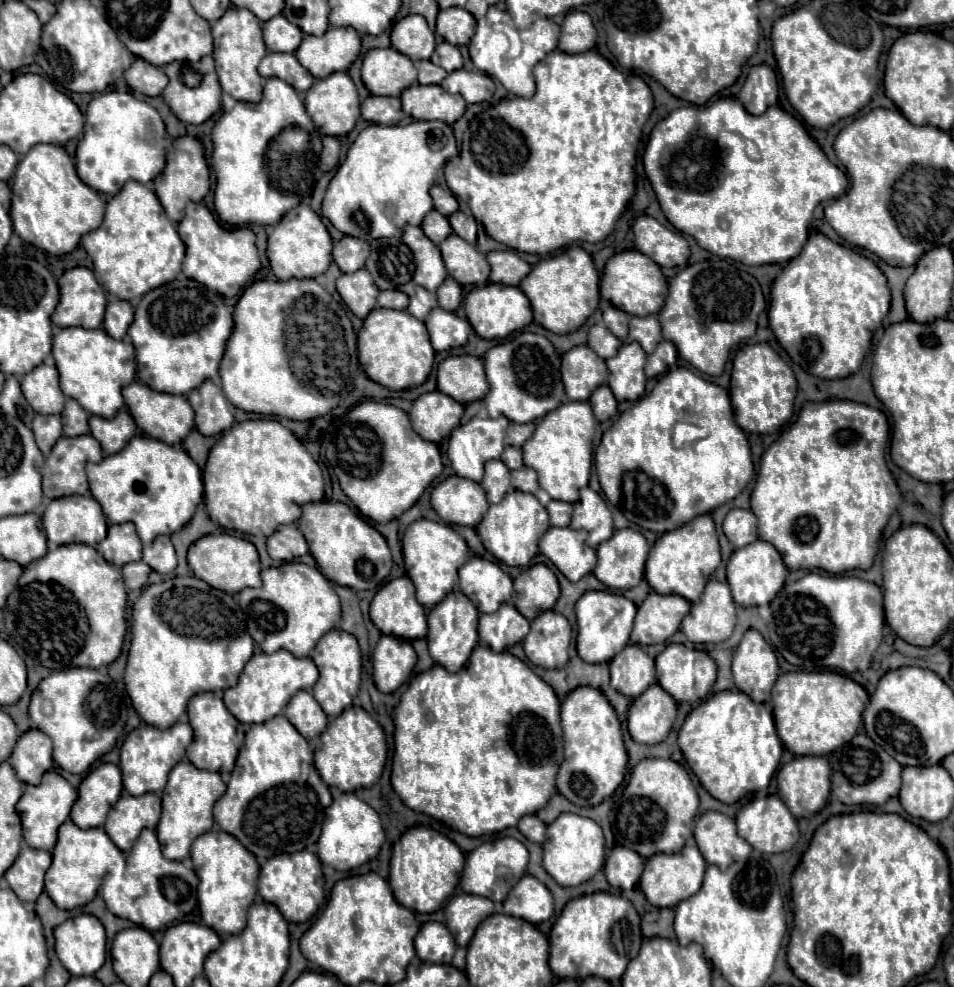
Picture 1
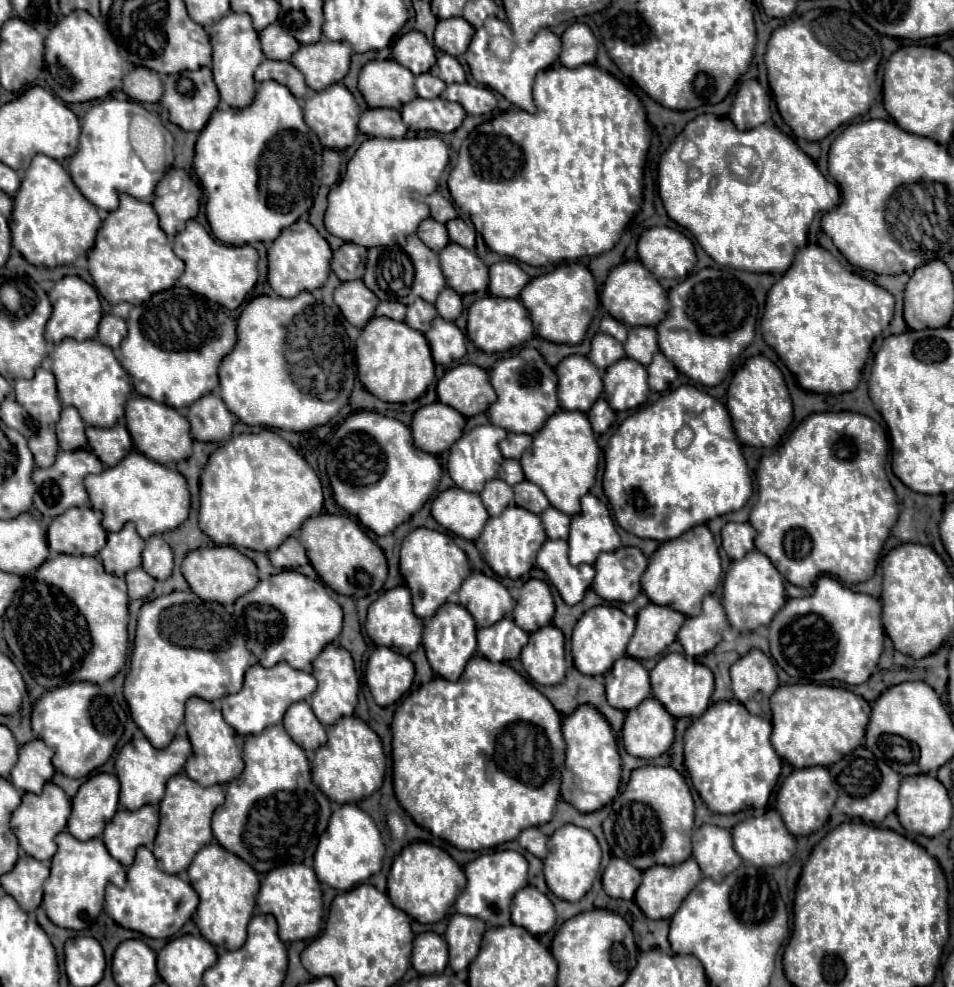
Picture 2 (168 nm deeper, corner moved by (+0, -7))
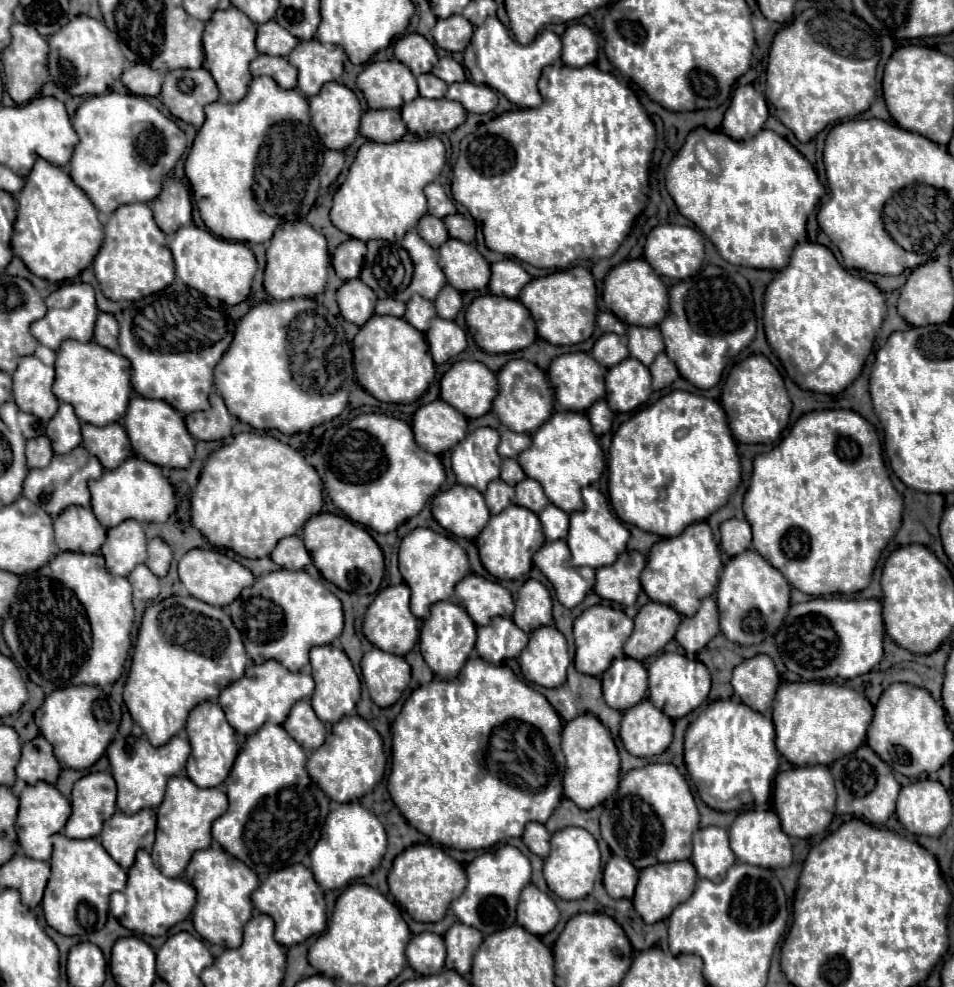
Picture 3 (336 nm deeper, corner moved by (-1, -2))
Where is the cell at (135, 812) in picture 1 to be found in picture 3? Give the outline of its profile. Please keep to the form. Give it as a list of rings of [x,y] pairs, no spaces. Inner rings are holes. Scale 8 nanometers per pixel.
[[[141,810],[133,816],[115,812],[109,822],[105,822],[99,836],[107,854],[127,870],[135,862],[135,852],[139,848],[149,850],[155,842],[155,812]]]

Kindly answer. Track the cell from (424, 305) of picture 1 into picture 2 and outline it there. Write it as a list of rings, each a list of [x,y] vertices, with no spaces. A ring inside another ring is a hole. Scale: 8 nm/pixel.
[[[416,299],[410,307],[408,307],[408,315],[406,315],[406,325],[426,333],[432,319],[436,317],[436,307],[432,303],[426,303],[424,299]]]

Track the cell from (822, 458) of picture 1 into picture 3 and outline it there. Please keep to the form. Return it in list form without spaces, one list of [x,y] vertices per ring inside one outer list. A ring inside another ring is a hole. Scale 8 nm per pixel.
[[[817,410],[817,412],[807,412],[803,414],[795,426],[791,428],[789,436],[785,436],[771,452],[767,454],[759,454],[753,460],[753,474],[751,474],[751,484],[745,492],[743,498],[743,512],[747,522],[751,524],[753,530],[753,548],[777,570],[781,570],[781,574],[789,580],[789,584],[805,594],[811,596],[827,596],[827,594],[855,594],[861,592],[863,588],[869,586],[871,576],[873,576],[873,568],[877,564],[877,560],[881,558],[883,548],[887,546],[887,542],[893,538],[893,534],[899,530],[901,526],[901,516],[903,516],[903,498],[901,494],[893,488],[889,474],[885,470],[883,464],[883,456],[881,456],[881,444],[877,438],[875,428],[857,412],[853,410]]]

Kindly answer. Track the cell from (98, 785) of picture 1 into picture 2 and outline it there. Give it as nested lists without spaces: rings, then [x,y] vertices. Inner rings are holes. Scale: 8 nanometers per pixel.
[[[92,775],[72,799],[68,831],[80,841],[100,837],[104,825],[118,809],[118,793],[120,781],[114,775]]]

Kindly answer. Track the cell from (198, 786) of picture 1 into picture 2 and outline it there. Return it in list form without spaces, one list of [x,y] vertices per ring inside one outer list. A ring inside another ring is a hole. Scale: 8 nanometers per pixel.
[[[186,773],[174,775],[166,785],[166,795],[160,801],[160,829],[154,841],[154,855],[158,865],[166,873],[182,873],[194,859],[194,855],[212,841],[210,821],[214,809],[224,803],[224,791],[220,785],[202,787]]]

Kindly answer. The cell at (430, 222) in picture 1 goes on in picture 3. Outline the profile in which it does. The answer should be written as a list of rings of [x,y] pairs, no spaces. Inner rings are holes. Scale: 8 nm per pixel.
[[[425,214],[425,216],[419,220],[419,224],[417,224],[417,234],[421,234],[421,238],[423,238],[425,242],[429,242],[429,246],[433,246],[433,248],[439,248],[439,246],[449,238],[443,220],[441,220],[441,218],[433,218],[433,216],[429,216],[429,214]]]

